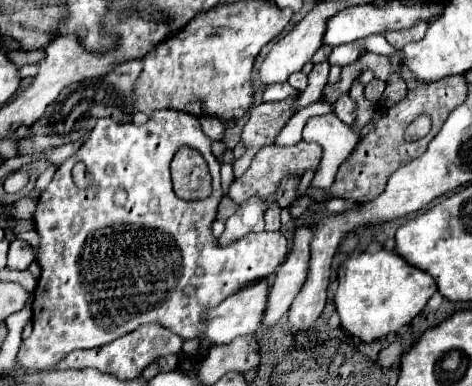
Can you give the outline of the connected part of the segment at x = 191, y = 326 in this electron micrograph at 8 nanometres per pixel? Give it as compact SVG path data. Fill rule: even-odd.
M162 109L156 111L146 125L140 127L134 123L118 125L112 119L100 119L92 129L90 137L78 149L78 153L68 157L56 169L54 179L38 199L34 225L40 237L40 253L36 261L42 269L42 275L38 279L32 303L34 331L28 339L22 341L18 351L18 361L22 363L22 367L54 367L68 353L76 349L94 349L106 345L134 331L142 323L158 323L182 339L194 339L198 337L198 329L202 329L202 317L206 317L206 309L220 305L238 289L274 273L274 269L288 255L288 241L280 231L248 233L228 247L218 245L218 239L212 235L212 223L216 219L222 197L224 191L220 187L220 163L212 153L212 139L204 135L200 121L194 115ZM182 145L198 149L210 167L214 191L206 199L182 201L172 191L170 161L174 157L174 151ZM78 161L82 161L94 173L94 189L78 189L74 185L70 171ZM118 189L124 189L128 193L128 201L124 207L116 207L112 201ZM166 253L172 253L172 263L178 263L176 277L184 279L182 287L174 287L170 277L166 279Z

